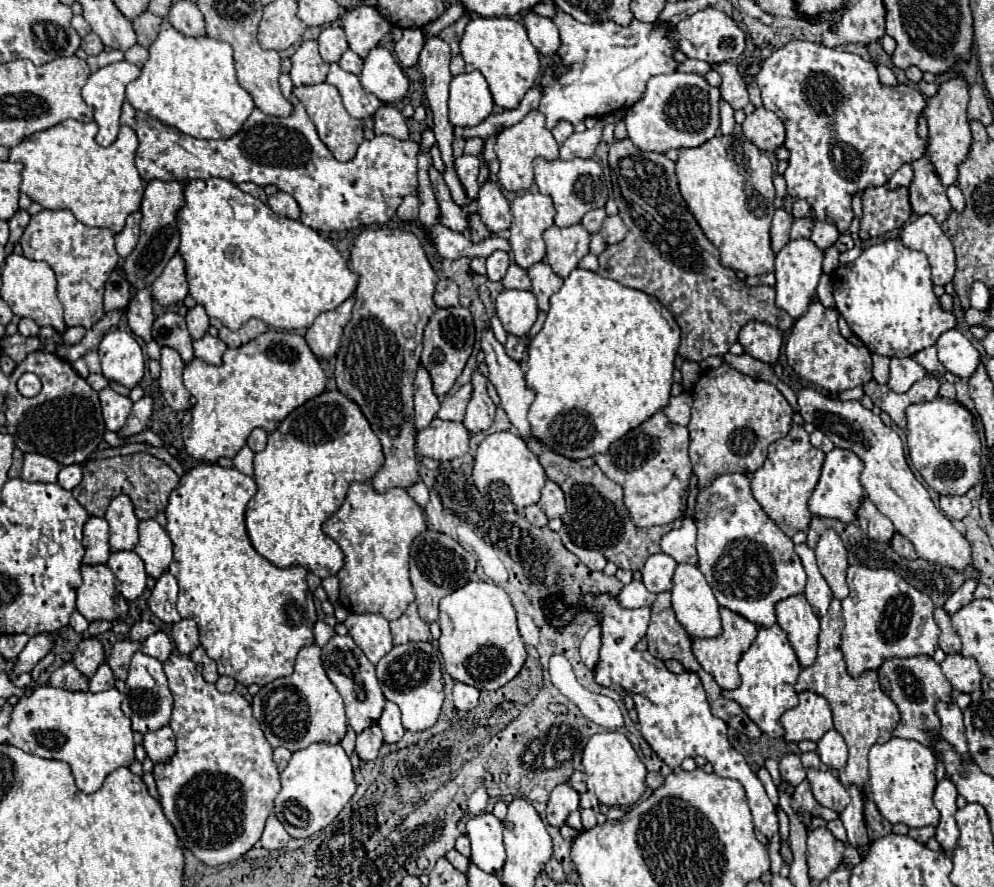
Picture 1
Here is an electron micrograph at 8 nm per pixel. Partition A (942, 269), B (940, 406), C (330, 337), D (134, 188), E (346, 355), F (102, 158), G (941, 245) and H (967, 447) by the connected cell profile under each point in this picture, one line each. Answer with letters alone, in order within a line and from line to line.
A G
B H
C
D F
E

